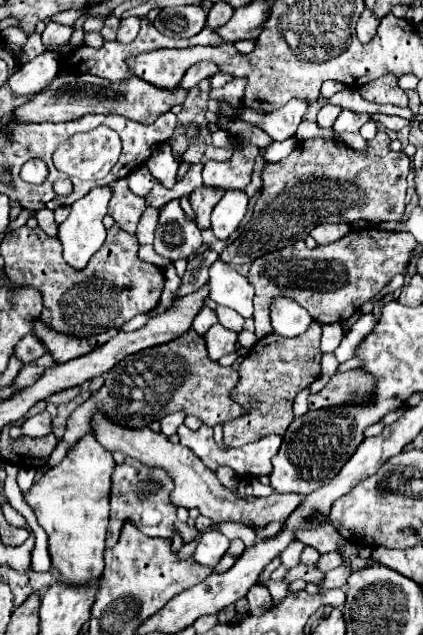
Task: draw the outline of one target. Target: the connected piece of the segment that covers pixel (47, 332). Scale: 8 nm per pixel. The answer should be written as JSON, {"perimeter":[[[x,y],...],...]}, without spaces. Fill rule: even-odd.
{"perimeter":[[[36,319],[32,333],[44,343],[46,351],[52,355],[52,359],[56,363],[66,363],[70,359],[90,353],[92,349],[117,335],[119,330],[112,328],[96,337],[68,337],[66,333],[56,333],[54,329],[48,329],[48,325],[44,325],[40,319]]]}

